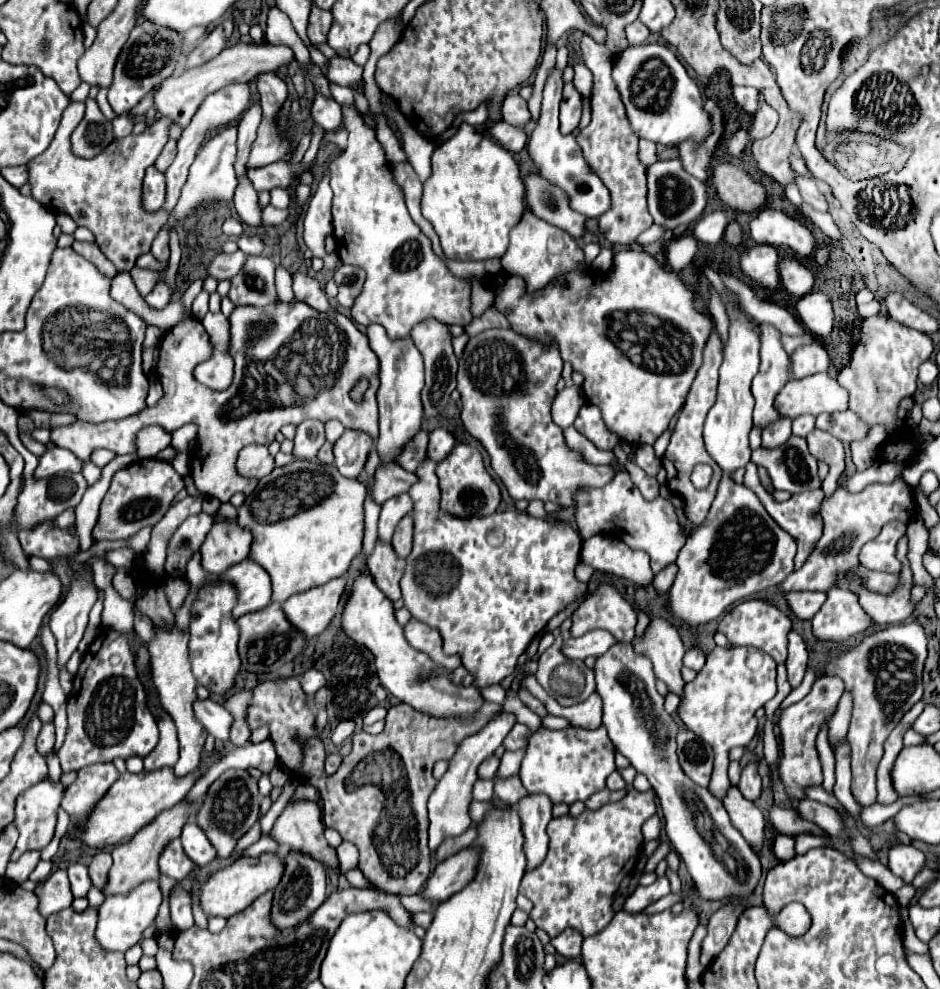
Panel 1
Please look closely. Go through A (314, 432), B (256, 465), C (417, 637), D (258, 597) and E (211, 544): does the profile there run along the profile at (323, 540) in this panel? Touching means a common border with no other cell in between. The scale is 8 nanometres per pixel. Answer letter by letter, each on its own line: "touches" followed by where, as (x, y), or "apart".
A: touches (305, 459)
B: touches (267, 473)
C: apart
D: touches (266, 573)
E: touches (250, 535)

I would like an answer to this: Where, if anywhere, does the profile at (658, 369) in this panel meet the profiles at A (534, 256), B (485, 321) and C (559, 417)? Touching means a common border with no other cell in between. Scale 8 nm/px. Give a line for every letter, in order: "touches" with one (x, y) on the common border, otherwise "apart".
A: touches (547, 285)
B: touches (504, 315)
C: touches (583, 394)

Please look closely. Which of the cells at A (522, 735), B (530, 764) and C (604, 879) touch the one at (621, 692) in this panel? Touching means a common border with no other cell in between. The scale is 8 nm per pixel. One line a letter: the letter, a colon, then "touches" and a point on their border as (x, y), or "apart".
A: apart
B: touches (608, 738)
C: touches (657, 799)

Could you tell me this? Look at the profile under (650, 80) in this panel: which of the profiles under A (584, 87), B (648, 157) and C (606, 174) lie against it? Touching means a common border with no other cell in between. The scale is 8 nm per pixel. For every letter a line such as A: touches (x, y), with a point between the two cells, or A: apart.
A: apart
B: touches (650, 141)
C: touches (622, 100)

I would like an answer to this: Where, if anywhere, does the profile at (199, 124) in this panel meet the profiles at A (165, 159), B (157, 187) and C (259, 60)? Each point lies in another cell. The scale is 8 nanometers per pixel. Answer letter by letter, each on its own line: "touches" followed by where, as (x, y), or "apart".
A: touches (175, 153)
B: touches (165, 192)
C: touches (213, 93)

